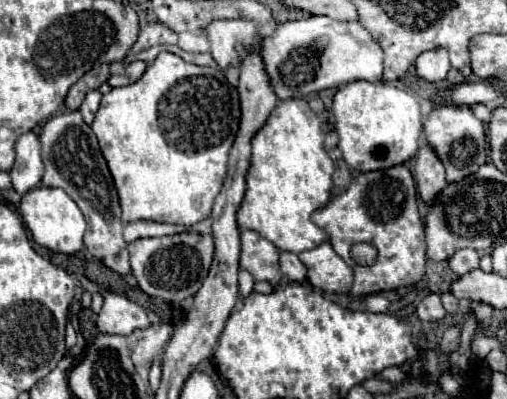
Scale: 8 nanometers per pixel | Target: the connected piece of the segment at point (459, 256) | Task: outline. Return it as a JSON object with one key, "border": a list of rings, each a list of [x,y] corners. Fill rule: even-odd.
{"border":[[[472,248],[458,250],[458,252],[454,252],[454,256],[450,256],[450,260],[448,260],[450,268],[452,268],[458,276],[462,276],[462,274],[466,274],[466,272],[478,268],[478,262],[480,262],[478,252],[472,250]]]}

